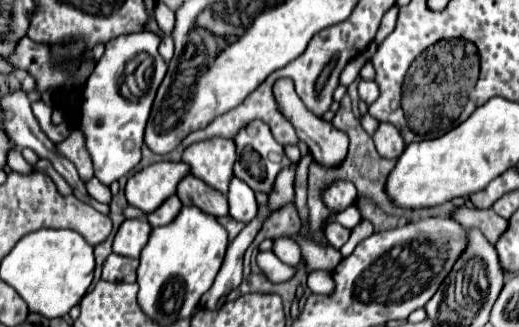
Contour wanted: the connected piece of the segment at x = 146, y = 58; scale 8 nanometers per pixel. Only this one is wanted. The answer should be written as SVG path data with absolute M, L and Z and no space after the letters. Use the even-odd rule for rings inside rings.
M137 32L109 40L101 60L97 60L83 86L79 130L87 138L87 150L93 158L95 176L105 186L129 174L141 160L145 124L157 88L167 72L167 64L157 52L159 42L161 38L153 32Z

